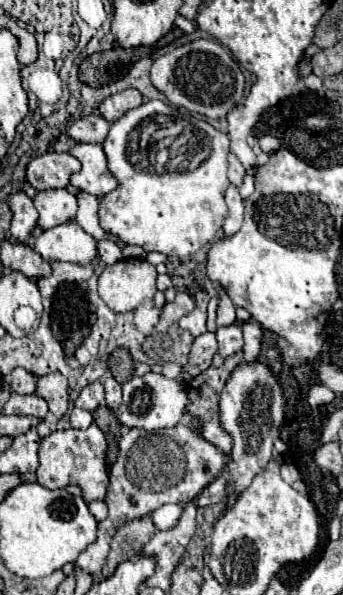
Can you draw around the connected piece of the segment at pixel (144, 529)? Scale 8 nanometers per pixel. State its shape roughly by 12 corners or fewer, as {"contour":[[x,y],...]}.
{"contour":[[150,516],[120,526],[102,574],[140,554],[154,536]]}

